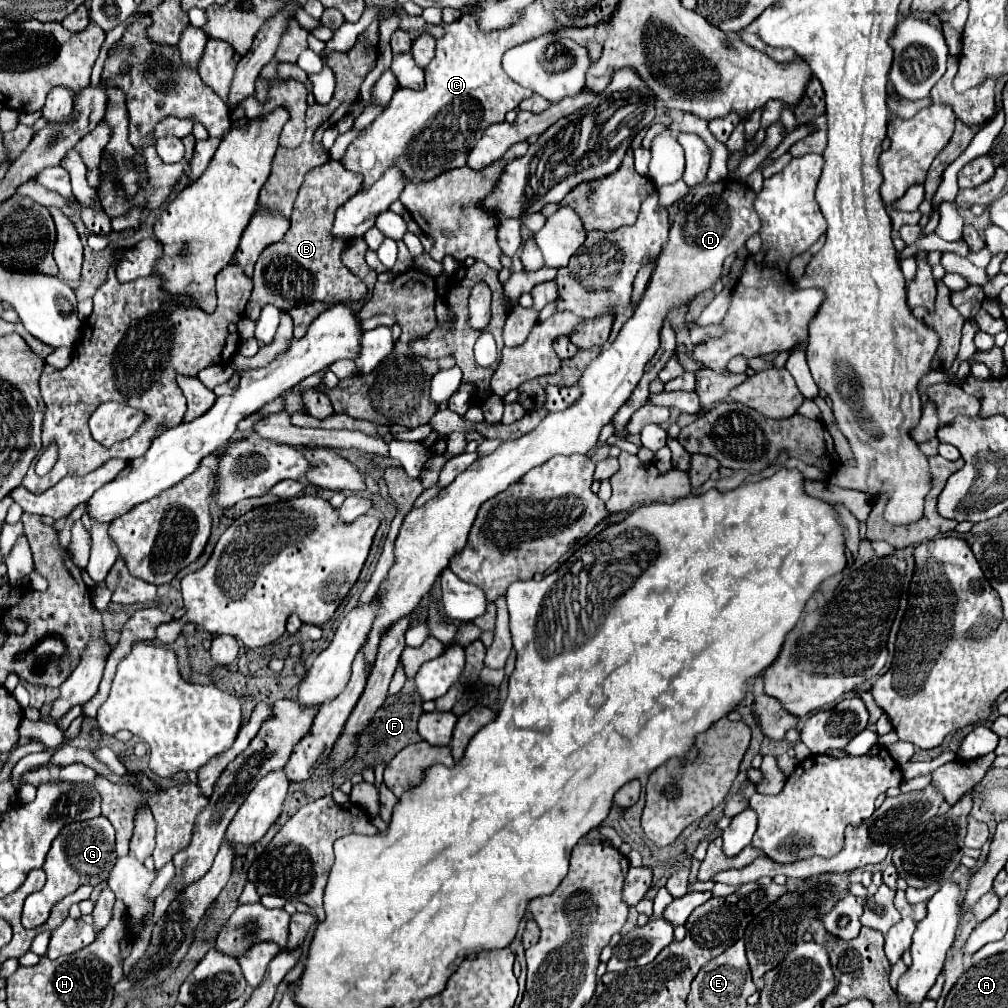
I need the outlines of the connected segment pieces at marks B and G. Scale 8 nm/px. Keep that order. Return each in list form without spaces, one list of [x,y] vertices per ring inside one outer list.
[[[328,161],[326,165],[316,167],[306,175],[298,199],[294,201],[290,233],[286,233],[282,241],[268,245],[256,261],[252,275],[254,291],[246,305],[246,315],[252,321],[260,317],[264,305],[276,305],[278,309],[288,311],[292,307],[308,305],[314,301],[328,305],[364,301],[368,295],[366,285],[342,263],[342,251],[350,239],[332,235],[336,209],[360,189],[362,175],[348,171],[340,161]]]
[[[96,817],[90,821],[80,821],[74,825],[68,825],[62,829],[62,833],[52,841],[52,847],[46,855],[44,861],[44,871],[48,875],[46,885],[42,891],[32,893],[24,901],[24,911],[22,911],[22,925],[24,927],[38,927],[42,925],[52,907],[64,899],[66,895],[74,893],[80,885],[98,885],[102,883],[108,875],[110,869],[114,867],[116,853],[114,853],[114,827],[106,817]]]

